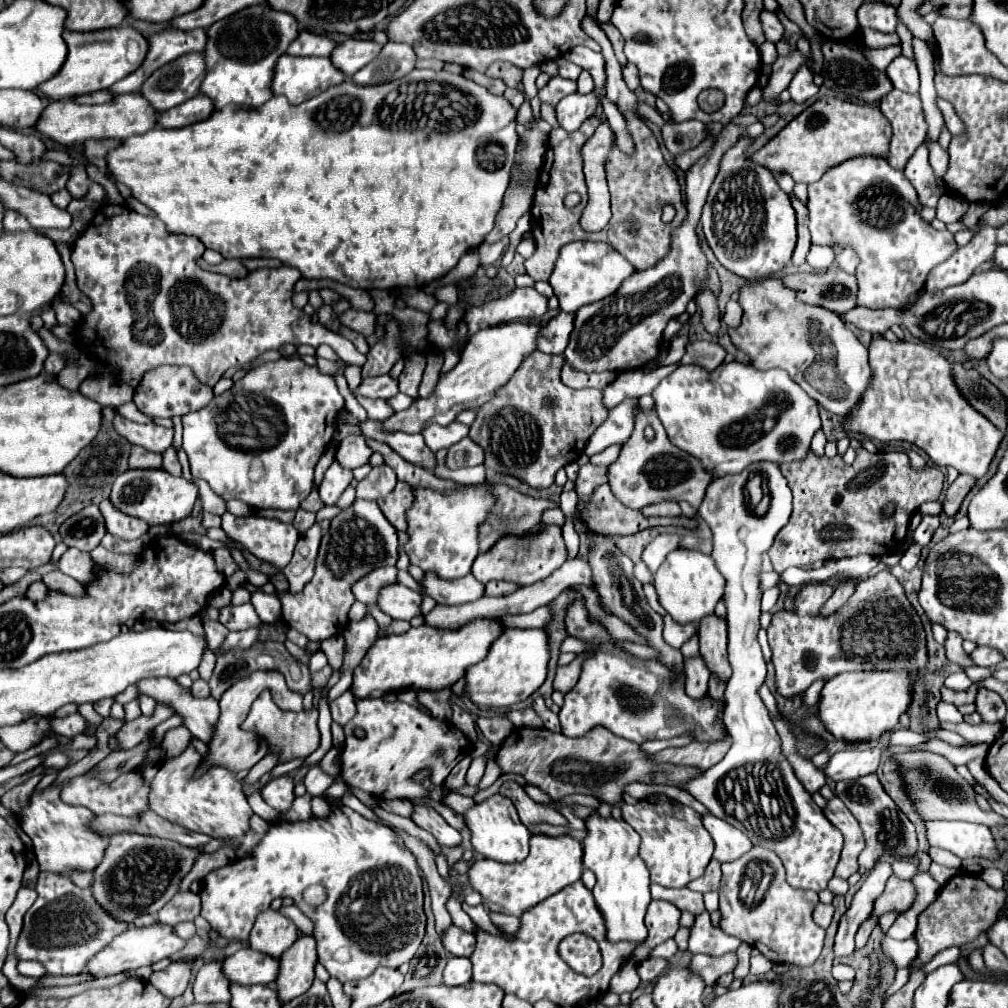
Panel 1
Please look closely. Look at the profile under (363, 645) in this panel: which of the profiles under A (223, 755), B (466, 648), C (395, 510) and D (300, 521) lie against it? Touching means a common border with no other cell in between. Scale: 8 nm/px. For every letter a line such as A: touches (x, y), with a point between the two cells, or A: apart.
A: apart
B: touches (360, 662)
C: apart
D: apart

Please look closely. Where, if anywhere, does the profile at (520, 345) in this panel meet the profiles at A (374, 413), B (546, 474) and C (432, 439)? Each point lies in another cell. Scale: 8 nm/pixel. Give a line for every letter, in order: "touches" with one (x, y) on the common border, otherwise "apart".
A: touches (387, 416)
B: touches (509, 379)
C: touches (438, 424)

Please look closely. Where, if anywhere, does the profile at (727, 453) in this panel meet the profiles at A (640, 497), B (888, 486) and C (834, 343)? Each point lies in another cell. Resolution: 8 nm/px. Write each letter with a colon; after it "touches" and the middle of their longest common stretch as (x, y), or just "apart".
A: touches (682, 449)
B: touches (796, 459)
C: touches (788, 375)

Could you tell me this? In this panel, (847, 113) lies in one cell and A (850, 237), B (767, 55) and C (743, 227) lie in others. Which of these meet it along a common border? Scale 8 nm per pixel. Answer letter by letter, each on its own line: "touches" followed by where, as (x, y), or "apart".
A: touches (845, 161)
B: apart
C: touches (761, 164)

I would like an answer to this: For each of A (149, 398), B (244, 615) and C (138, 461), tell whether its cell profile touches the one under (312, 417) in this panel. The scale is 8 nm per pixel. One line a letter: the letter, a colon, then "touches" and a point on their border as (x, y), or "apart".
A: touches (200, 408)
B: apart
C: apart

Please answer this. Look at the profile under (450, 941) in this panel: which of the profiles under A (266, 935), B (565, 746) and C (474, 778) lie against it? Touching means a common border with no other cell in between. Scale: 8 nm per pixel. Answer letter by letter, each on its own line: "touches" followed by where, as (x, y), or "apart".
A: apart
B: apart
C: apart

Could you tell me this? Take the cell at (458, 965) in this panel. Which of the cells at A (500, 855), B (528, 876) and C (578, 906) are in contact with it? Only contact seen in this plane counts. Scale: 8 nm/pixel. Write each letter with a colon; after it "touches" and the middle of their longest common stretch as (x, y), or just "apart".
A: apart
B: apart
C: touches (472, 968)

